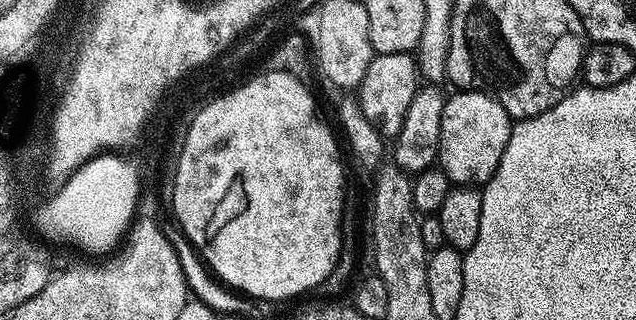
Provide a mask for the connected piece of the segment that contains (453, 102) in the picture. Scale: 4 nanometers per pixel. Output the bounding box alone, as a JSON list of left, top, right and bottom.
[437,90,512,188]

